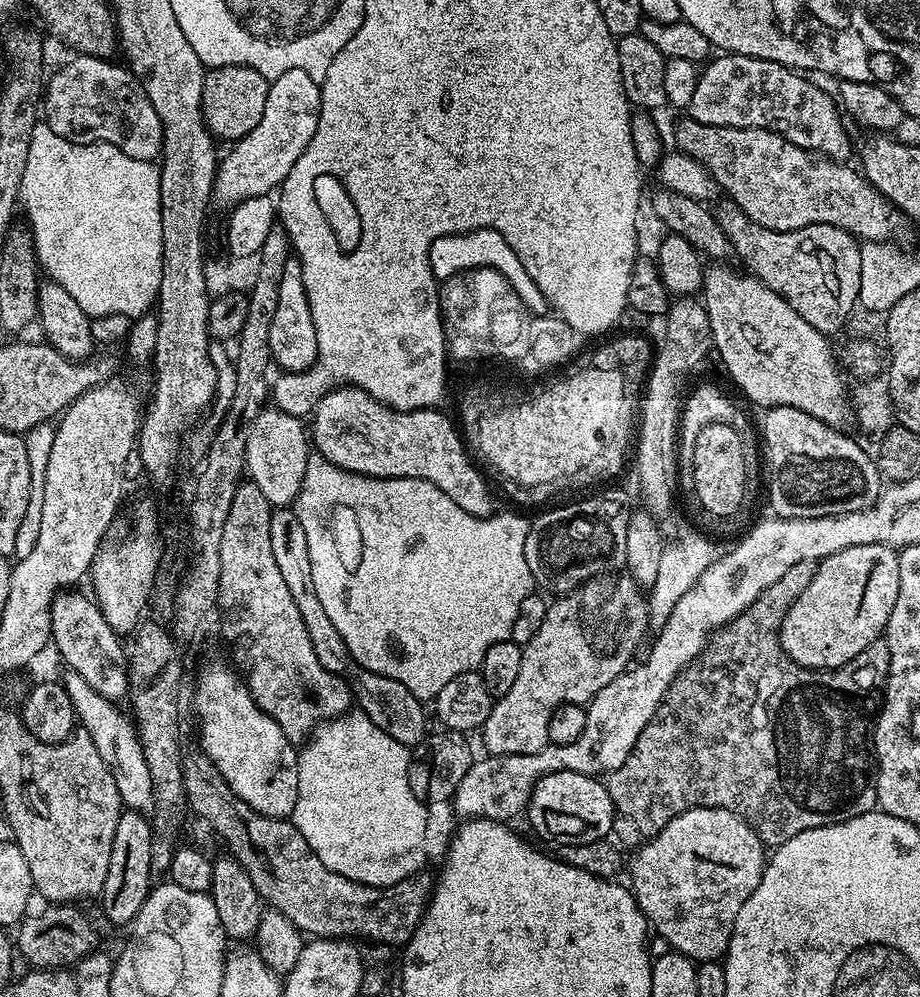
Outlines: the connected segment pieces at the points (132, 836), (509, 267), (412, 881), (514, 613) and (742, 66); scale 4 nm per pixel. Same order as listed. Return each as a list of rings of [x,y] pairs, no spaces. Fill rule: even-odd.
[[[135,810],[121,811],[118,830],[114,830],[114,846],[110,846],[110,870],[106,870],[106,882],[102,893],[104,912],[112,924],[131,925],[154,887],[150,866],[151,841],[151,819],[145,813]]]
[[[478,228],[472,232],[444,235],[442,238],[436,239],[428,251],[428,264],[431,267],[431,272],[440,282],[474,268],[495,269],[508,280],[516,294],[520,296],[520,300],[524,302],[533,315],[541,315],[549,309],[550,305],[545,296],[538,289],[538,286],[534,285],[534,280],[530,278],[530,274],[526,272],[525,266],[519,261],[510,244],[506,242],[506,238],[503,238],[502,234],[493,228]]]
[[[193,750],[184,756],[182,778],[191,811],[193,808],[224,839],[229,848],[225,849],[240,863],[242,870],[250,874],[250,882],[254,882],[261,901],[286,914],[301,933],[321,940],[369,936],[384,944],[404,946],[414,930],[418,930],[432,898],[433,873],[418,871],[389,888],[356,884],[322,866],[322,858],[310,850],[310,842],[302,838],[291,819],[263,816],[242,802],[206,753]]]
[[[312,454],[308,458],[302,490],[296,496],[294,509],[306,532],[318,599],[322,602],[327,617],[345,640],[353,658],[374,674],[402,682],[410,693],[423,702],[431,701],[440,693],[442,686],[446,686],[446,682],[452,681],[453,678],[458,678],[458,674],[477,671],[482,658],[486,658],[486,650],[511,637],[514,618],[518,618],[522,598],[533,595],[534,581],[530,566],[526,566],[529,517],[519,516],[516,512],[500,511],[491,516],[466,514],[466,510],[462,510],[462,506],[458,506],[458,502],[454,502],[450,494],[442,494],[442,490],[438,490],[438,486],[434,486],[429,480],[379,480],[373,476],[359,476],[356,472],[348,472],[344,468],[334,466],[319,454]]]
[[[720,54],[703,65],[698,86],[694,86],[694,98],[690,98],[686,112],[689,117],[706,126],[730,126],[731,128],[768,128],[782,138],[794,142],[794,146],[807,152],[819,154],[830,160],[843,161],[848,152],[848,132],[840,121],[841,109],[816,84],[807,80],[807,75],[790,69],[784,64],[759,60],[753,56]]]

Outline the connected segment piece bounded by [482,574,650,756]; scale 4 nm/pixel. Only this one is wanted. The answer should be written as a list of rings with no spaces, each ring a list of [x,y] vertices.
[[[622,574],[622,582],[618,582],[620,586],[624,586],[624,590],[618,590],[612,598],[612,604],[604,604],[606,608],[586,608],[586,594],[578,594],[575,596],[573,592],[567,594],[560,594],[549,603],[546,610],[546,618],[542,621],[542,630],[538,630],[538,634],[534,634],[534,638],[530,638],[528,644],[523,645],[524,653],[522,654],[522,667],[518,669],[518,679],[514,681],[514,687],[508,691],[505,696],[499,697],[493,703],[490,714],[486,718],[482,735],[484,735],[484,752],[489,756],[509,756],[510,754],[534,754],[538,750],[545,748],[548,742],[548,727],[550,726],[550,718],[553,712],[562,704],[579,704],[581,706],[587,705],[589,700],[595,698],[598,690],[602,690],[602,686],[606,686],[610,682],[614,682],[614,678],[618,678],[623,672],[627,672],[630,665],[633,663],[632,655],[636,652],[636,647],[644,640],[644,634],[649,631],[650,626],[644,623],[644,607],[648,605],[646,598],[638,598],[638,594],[634,596],[632,588],[636,583],[631,575]]]

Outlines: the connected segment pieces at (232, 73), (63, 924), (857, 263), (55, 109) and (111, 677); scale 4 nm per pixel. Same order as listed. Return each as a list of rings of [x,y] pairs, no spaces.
[[[241,64],[208,68],[202,86],[202,110],[206,126],[213,137],[220,142],[235,142],[250,134],[262,120],[268,87],[269,81],[264,80],[258,70]]]
[[[48,906],[37,916],[25,915],[18,925],[20,933],[14,936],[19,955],[24,955],[36,970],[64,970],[79,964],[82,958],[101,947],[96,928],[79,912],[76,906]]]
[[[727,198],[714,208],[714,215],[718,226],[731,244],[731,251],[745,264],[747,271],[755,276],[769,288],[774,290],[787,304],[814,330],[818,330],[823,336],[832,338],[834,334],[848,320],[852,307],[857,307],[859,298],[859,274],[861,271],[860,247],[856,237],[851,236],[846,230],[829,224],[811,224],[802,226],[798,230],[779,232],[770,230],[766,226],[758,226],[748,217],[737,204]]]
[[[83,54],[71,57],[68,63],[51,73],[51,80],[46,84],[44,92],[44,122],[48,128],[75,144],[104,143],[114,145],[135,161],[155,161],[163,151],[164,135],[161,119],[154,110],[153,103],[139,84],[138,79],[123,65],[112,64],[105,57],[85,56]]]
[[[76,590],[61,591],[54,598],[52,603],[52,639],[51,643],[56,644],[56,648],[60,651],[60,656],[69,665],[71,671],[76,672],[82,678],[86,678],[86,682],[90,686],[94,686],[94,690],[98,690],[98,694],[102,694],[107,700],[117,702],[123,701],[128,695],[128,658],[129,653],[123,648],[121,637],[116,635],[116,631],[110,626],[110,622],[106,622],[106,618],[102,614],[99,604],[91,595],[83,596],[80,592],[72,592]]]

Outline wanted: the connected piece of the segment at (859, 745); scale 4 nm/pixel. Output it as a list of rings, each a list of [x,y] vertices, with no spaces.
[[[817,561],[795,563],[790,570],[786,570],[786,574],[782,574],[782,578],[778,578],[778,582],[774,582],[774,586],[767,588],[747,610],[738,614],[738,618],[716,629],[699,656],[676,675],[674,682],[666,690],[654,718],[644,727],[642,734],[638,734],[638,742],[634,742],[634,750],[630,750],[626,762],[622,762],[618,770],[607,773],[606,783],[613,809],[630,822],[634,822],[634,826],[638,826],[641,837],[655,836],[657,832],[663,830],[666,822],[670,822],[675,816],[691,808],[721,808],[741,816],[756,831],[761,842],[769,849],[775,850],[781,844],[790,842],[790,838],[806,830],[841,824],[850,818],[871,812],[877,807],[874,717],[878,712],[882,689],[888,682],[890,650],[887,640],[881,638],[870,642],[870,646],[866,646],[866,650],[862,650],[858,658],[846,662],[840,668],[827,670],[804,668],[800,664],[795,664],[780,645],[780,623],[786,618],[790,606],[798,602],[798,594],[802,594],[802,590],[810,586],[816,573],[816,566]]]

